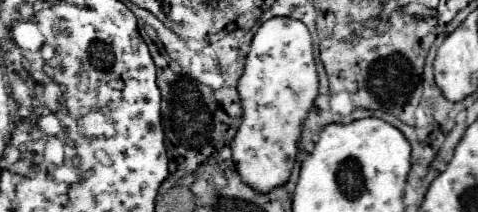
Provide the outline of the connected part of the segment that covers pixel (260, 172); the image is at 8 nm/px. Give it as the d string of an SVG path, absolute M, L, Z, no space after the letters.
M269 19L251 41L245 61L245 71L239 79L237 91L243 105L243 121L231 141L233 163L253 191L267 195L289 179L295 165L297 143L303 121L317 97L319 79L313 61L313 45L309 29L297 19Z

